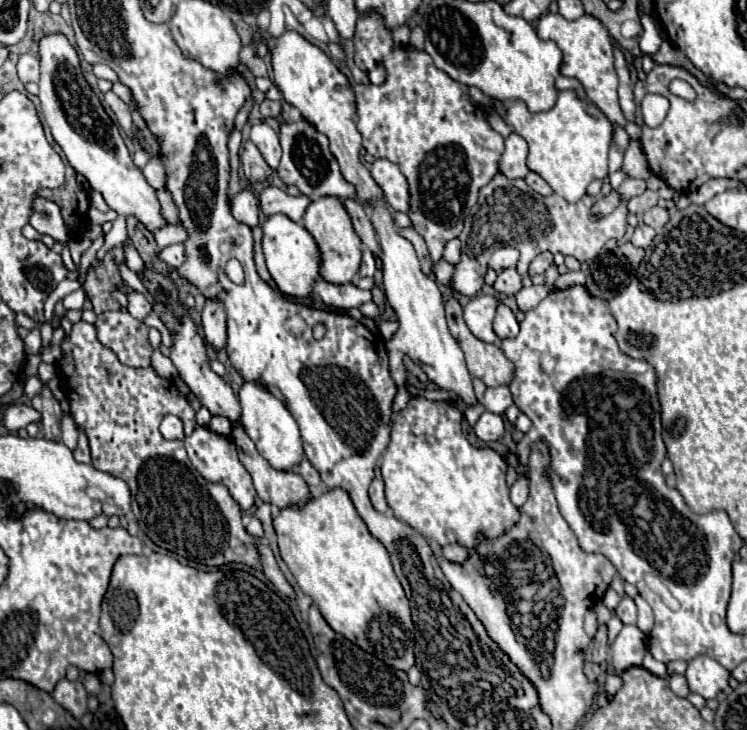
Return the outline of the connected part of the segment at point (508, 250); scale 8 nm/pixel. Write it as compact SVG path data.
M501 247L497 251L493 251L491 259L489 259L489 267L495 269L497 273L507 269L507 267L515 267L519 261L519 251L513 247Z

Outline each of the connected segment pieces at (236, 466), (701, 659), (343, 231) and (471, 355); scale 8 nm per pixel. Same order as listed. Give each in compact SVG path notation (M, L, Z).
M197 427L193 431L193 435L185 437L185 449L189 453L189 459L193 463L193 467L207 479L213 483L223 483L231 497L239 503L239 507L243 511L251 509L255 505L255 487L251 483L251 475L247 475L247 469L239 463L237 457L237 447L229 437L221 437L217 433L213 433L209 427Z
M699 655L693 661L689 661L685 677L693 693L699 693L705 699L713 699L719 691L723 691L729 685L731 673L715 659Z
M321 197L313 201L305 215L303 215L303 227L313 235L313 239L319 245L321 251L321 277L329 283L349 283L353 275L359 271L361 263L361 239L355 235L351 217L347 215L347 209L343 207L339 197Z
M449 299L445 311L449 331L465 353L469 373L481 379L487 387L509 385L515 375L515 369L511 367L511 361L503 355L499 345L483 343L469 331L469 327L463 321L463 309L457 299Z

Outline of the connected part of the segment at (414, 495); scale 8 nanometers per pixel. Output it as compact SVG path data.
M421 395L409 399L407 407L393 419L391 443L383 453L381 475L385 481L387 503L397 519L403 519L423 537L433 539L441 547L447 543L463 543L463 547L473 551L481 539L497 539L499 535L505 535L519 521L519 509L509 501L505 459L491 447L473 447L461 431L461 417L463 413L451 403L427 401Z

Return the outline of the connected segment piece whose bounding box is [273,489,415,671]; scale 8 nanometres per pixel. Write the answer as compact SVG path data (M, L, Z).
M329 489L321 495L313 495L305 505L295 507L283 507L273 519L279 553L281 559L287 563L289 571L297 579L297 585L303 593L307 593L317 607L321 607L321 615L327 619L333 631L345 635L351 639L351 643L359 645L365 651L377 653L381 659L385 657L385 663L407 671L415 663L413 647L413 621L411 621L411 607L409 599L405 597L405 591L393 573L389 553L379 543L359 517L359 513L353 507L351 497L343 489Z

